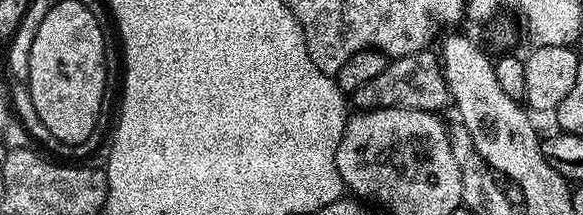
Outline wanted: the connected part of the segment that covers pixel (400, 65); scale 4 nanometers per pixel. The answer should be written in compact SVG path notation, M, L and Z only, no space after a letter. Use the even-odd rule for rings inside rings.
M433 49L417 50L408 56L387 61L384 72L376 80L368 80L360 89L353 91L352 102L359 111L376 110L384 106L403 106L405 110L442 112L451 105L450 89L446 86L442 59Z

